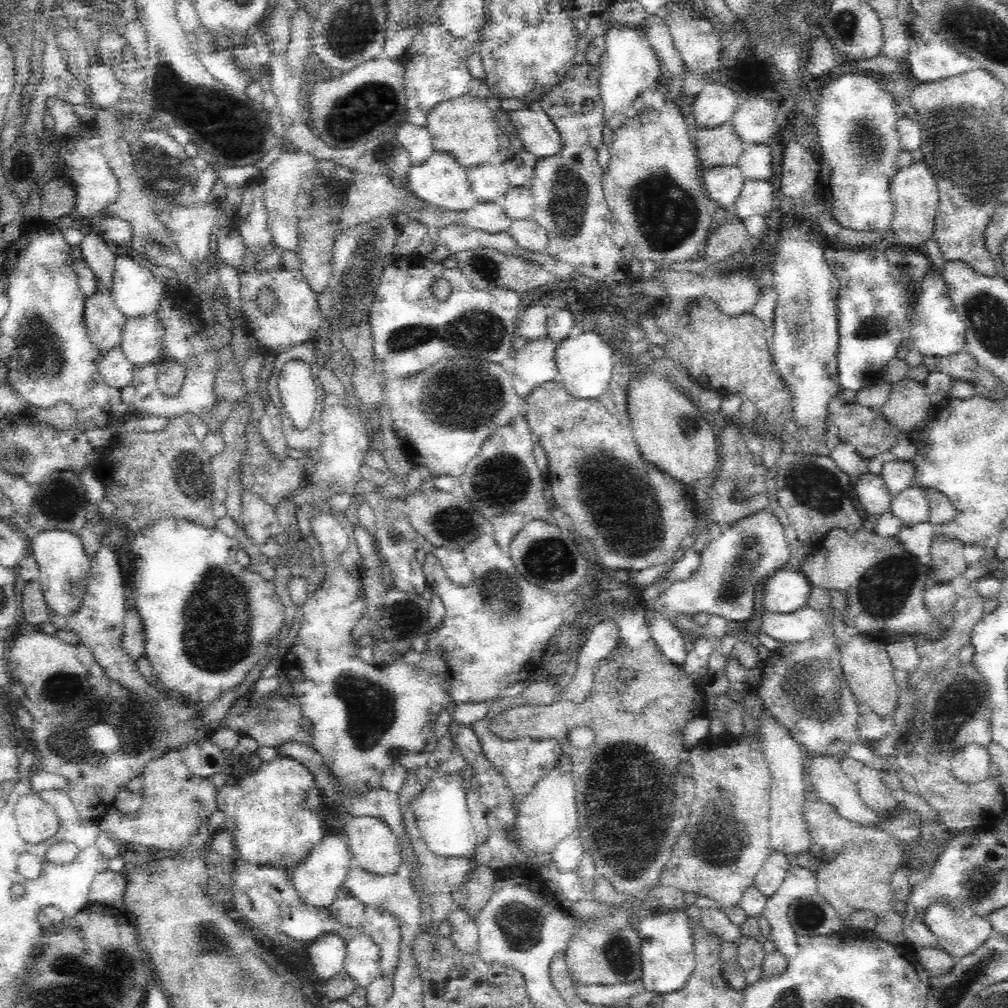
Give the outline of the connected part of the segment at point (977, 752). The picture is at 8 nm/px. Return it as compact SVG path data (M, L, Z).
M965 745L954 752L949 761L954 777L966 785L974 785L990 777L991 758L984 746Z

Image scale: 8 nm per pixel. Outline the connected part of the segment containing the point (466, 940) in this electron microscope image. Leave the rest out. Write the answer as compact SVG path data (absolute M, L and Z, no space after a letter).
M456 906L449 914L451 937L460 952L474 953L477 950L479 936L475 919L466 914L464 908Z

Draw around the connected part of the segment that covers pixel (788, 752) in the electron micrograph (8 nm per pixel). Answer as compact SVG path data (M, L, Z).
M766 713L760 721L761 737L764 740L764 755L770 769L770 816L769 837L774 851L787 854L809 852L811 836L804 819L804 801L808 788L808 759L790 731L782 726L772 715Z

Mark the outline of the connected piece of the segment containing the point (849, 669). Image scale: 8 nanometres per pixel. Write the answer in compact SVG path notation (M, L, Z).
M853 636L840 648L841 667L847 683L855 696L856 702L865 708L874 709L879 717L893 715L898 702L898 685L893 677L893 664L882 641L872 637Z

